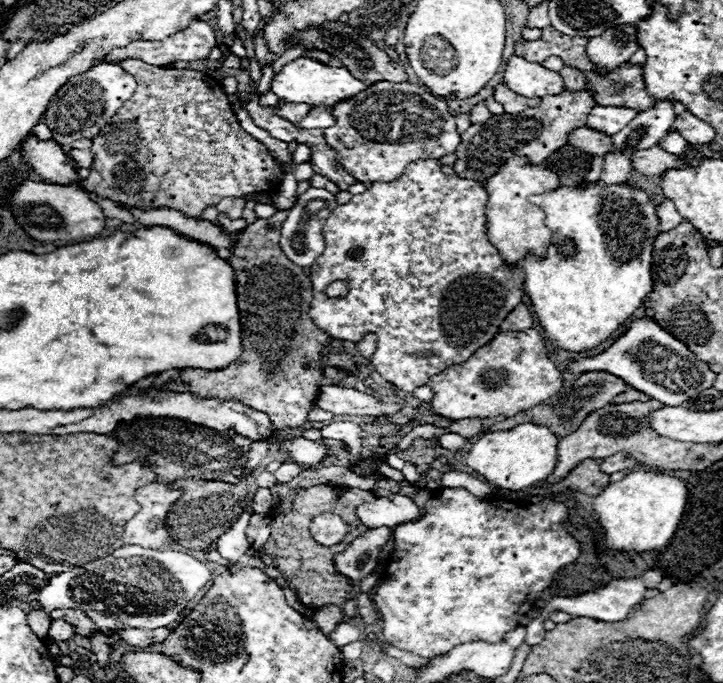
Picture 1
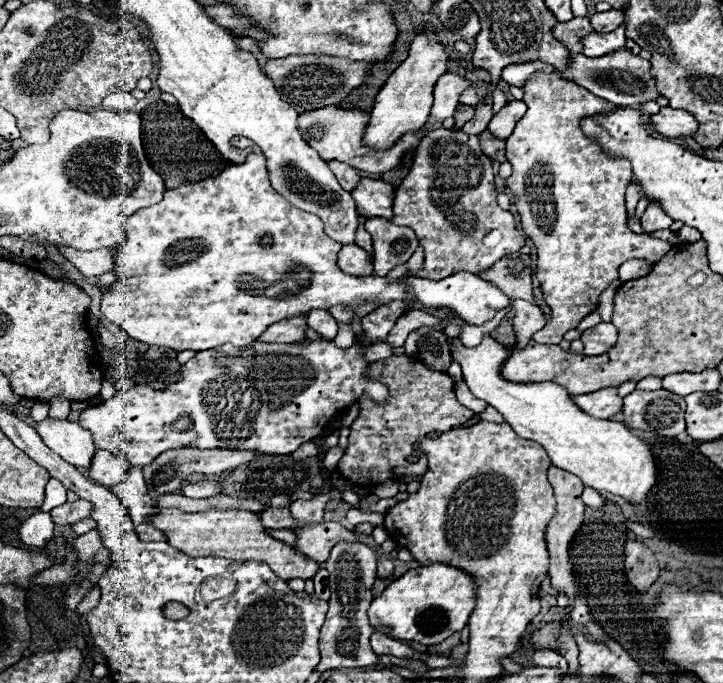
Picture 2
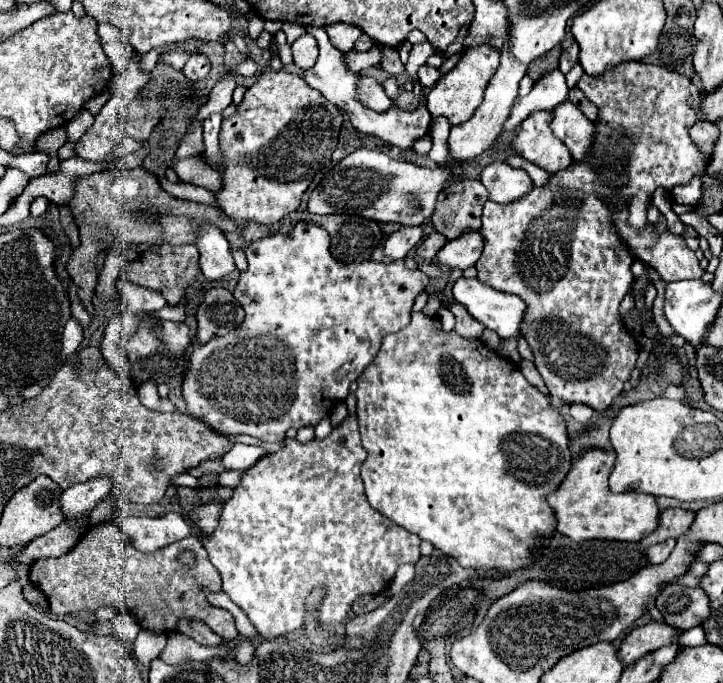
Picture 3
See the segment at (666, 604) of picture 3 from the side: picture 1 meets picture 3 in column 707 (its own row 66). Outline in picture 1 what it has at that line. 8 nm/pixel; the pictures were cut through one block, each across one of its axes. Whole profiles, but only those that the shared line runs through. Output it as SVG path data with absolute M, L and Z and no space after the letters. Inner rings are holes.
M616 26L600 36L588 38L586 44L588 58L598 72L612 72L616 66L628 62L636 50L638 42L634 26Z

